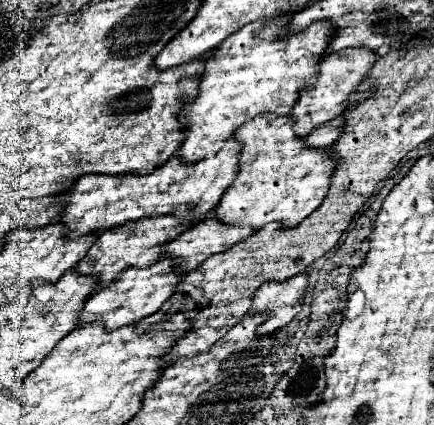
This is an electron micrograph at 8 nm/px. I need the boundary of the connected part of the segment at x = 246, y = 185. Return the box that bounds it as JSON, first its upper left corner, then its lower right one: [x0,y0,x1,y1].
[215,114,333,230]

